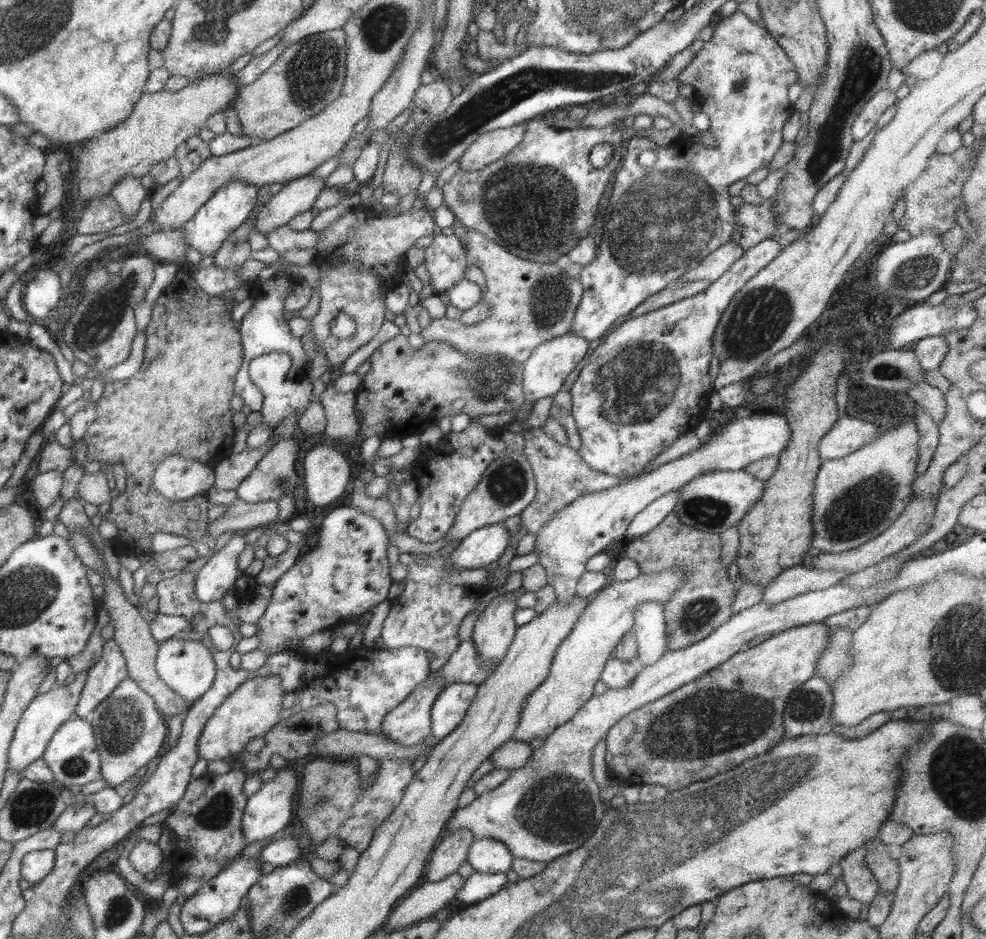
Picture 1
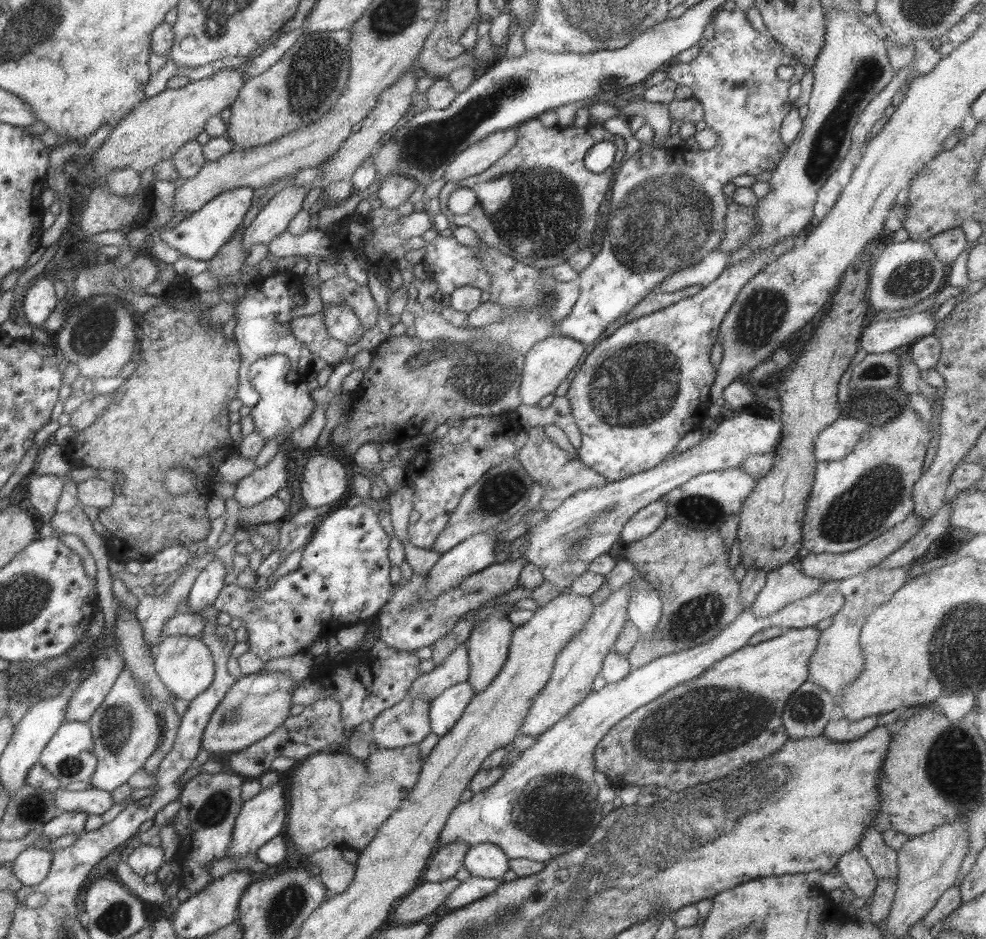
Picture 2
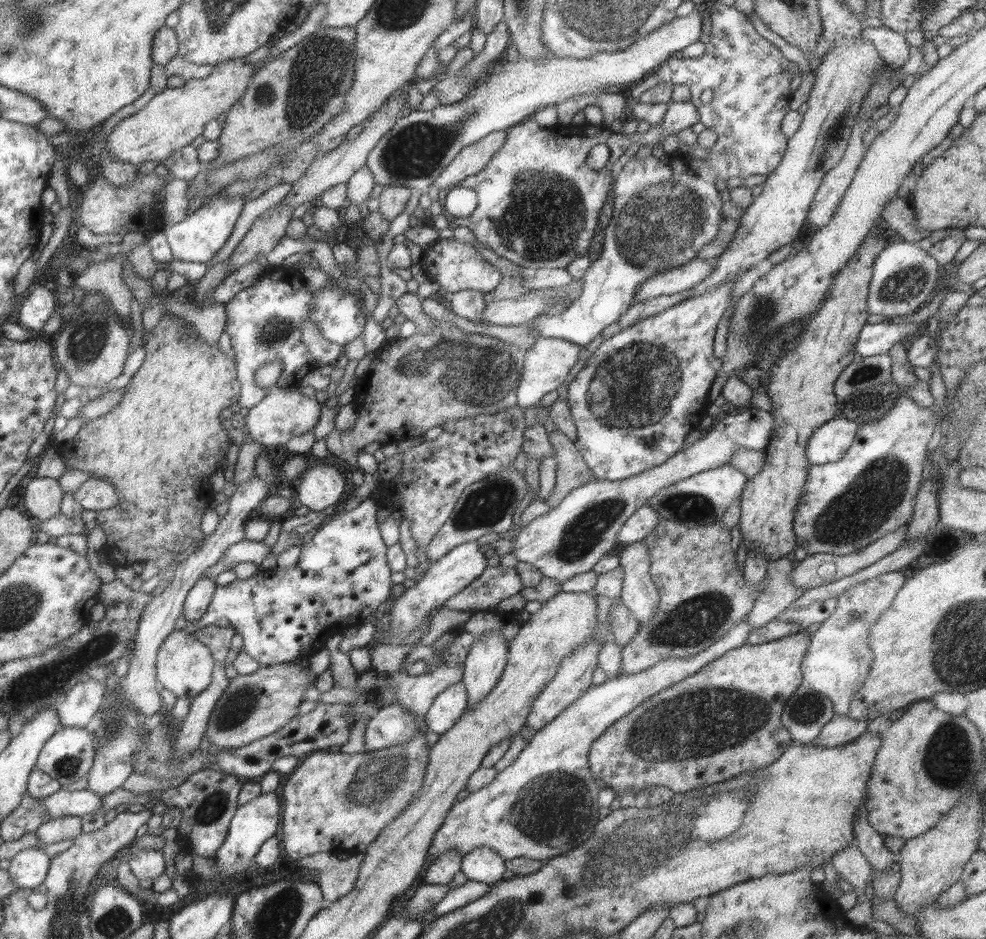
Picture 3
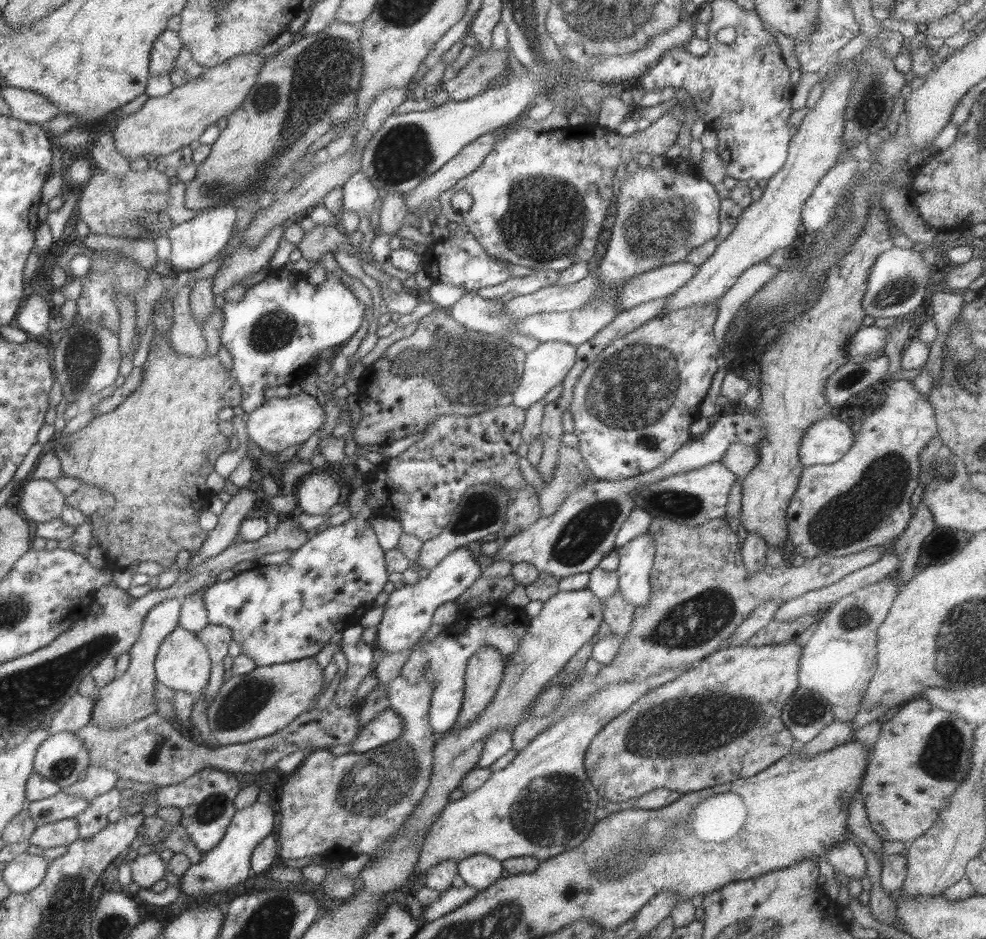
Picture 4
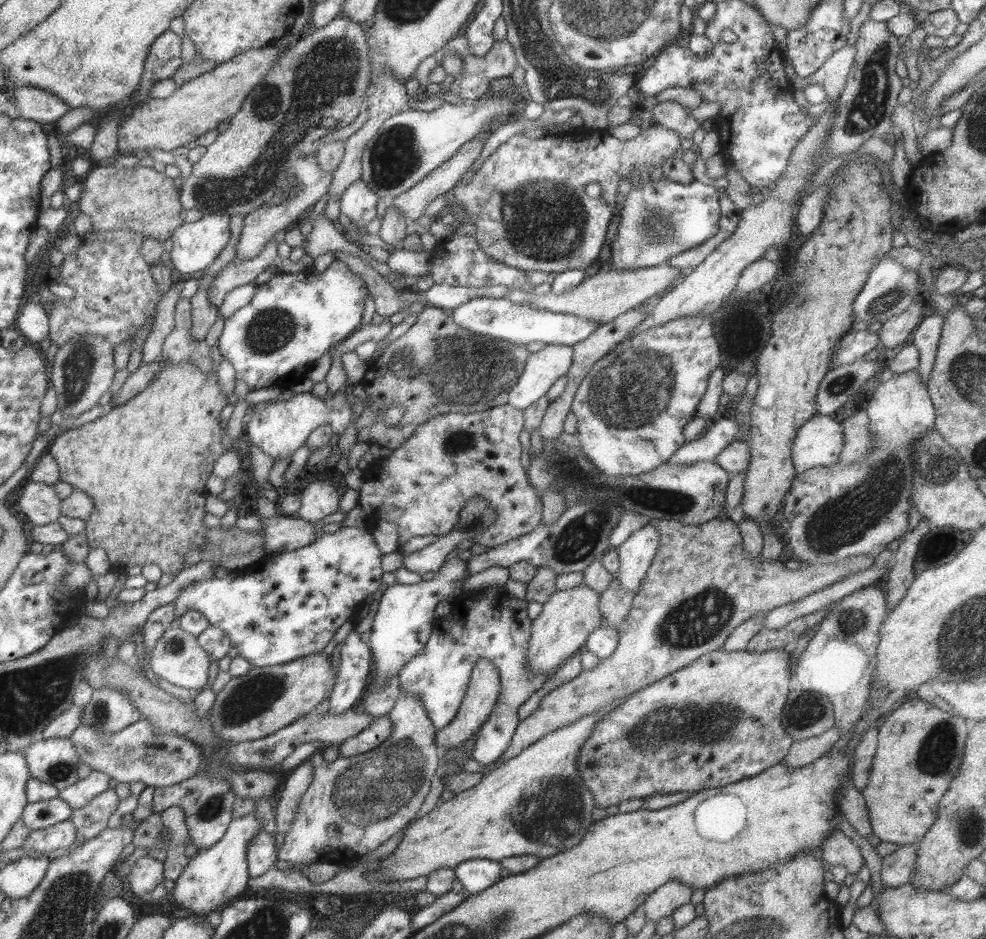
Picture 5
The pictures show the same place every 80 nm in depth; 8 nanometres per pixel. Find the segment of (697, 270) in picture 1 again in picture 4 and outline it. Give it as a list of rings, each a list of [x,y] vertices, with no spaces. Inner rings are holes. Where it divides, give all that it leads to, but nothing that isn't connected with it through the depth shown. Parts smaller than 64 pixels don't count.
[[[684,261],[659,266],[643,274],[635,274],[621,284],[620,312],[631,309],[638,304],[659,300],[673,294],[677,288],[685,286],[697,272],[697,267]]]

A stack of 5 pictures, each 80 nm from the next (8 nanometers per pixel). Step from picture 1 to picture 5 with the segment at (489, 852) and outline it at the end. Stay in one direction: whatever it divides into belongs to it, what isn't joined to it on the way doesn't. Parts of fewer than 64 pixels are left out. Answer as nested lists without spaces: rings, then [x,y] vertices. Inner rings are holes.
[[[485,858],[461,862],[454,872],[467,895],[477,894],[501,878],[501,866],[498,862]]]

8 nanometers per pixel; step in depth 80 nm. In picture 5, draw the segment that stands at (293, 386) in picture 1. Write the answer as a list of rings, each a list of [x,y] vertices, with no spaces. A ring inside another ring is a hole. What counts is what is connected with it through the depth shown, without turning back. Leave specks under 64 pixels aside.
[[[343,388],[323,398],[312,396],[310,392],[301,392],[301,394],[295,393],[289,400],[270,403],[261,411],[253,413],[249,421],[243,425],[243,432],[245,439],[249,440],[251,445],[259,447],[274,461],[280,458],[289,459],[316,426],[329,424],[332,434],[341,436],[347,425],[351,424],[351,414],[353,410],[347,402]]]

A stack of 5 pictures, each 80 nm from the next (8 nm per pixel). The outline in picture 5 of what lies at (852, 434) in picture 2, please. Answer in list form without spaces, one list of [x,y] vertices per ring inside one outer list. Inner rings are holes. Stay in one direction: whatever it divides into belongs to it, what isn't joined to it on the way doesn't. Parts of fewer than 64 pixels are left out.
[[[815,415],[798,426],[792,438],[794,474],[817,466],[835,464],[842,447],[842,428],[833,416]]]

